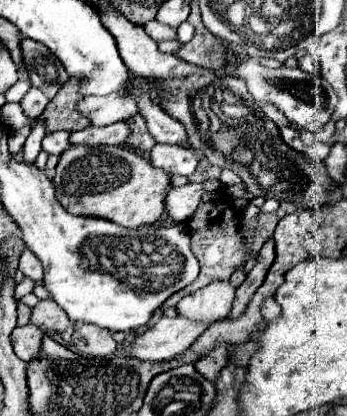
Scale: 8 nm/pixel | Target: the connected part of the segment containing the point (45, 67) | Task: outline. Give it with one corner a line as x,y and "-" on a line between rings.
23,37
21,41
23,61
33,87
41,89
49,99
61,89
63,83
69,81
67,71
63,69
61,61
41,43

